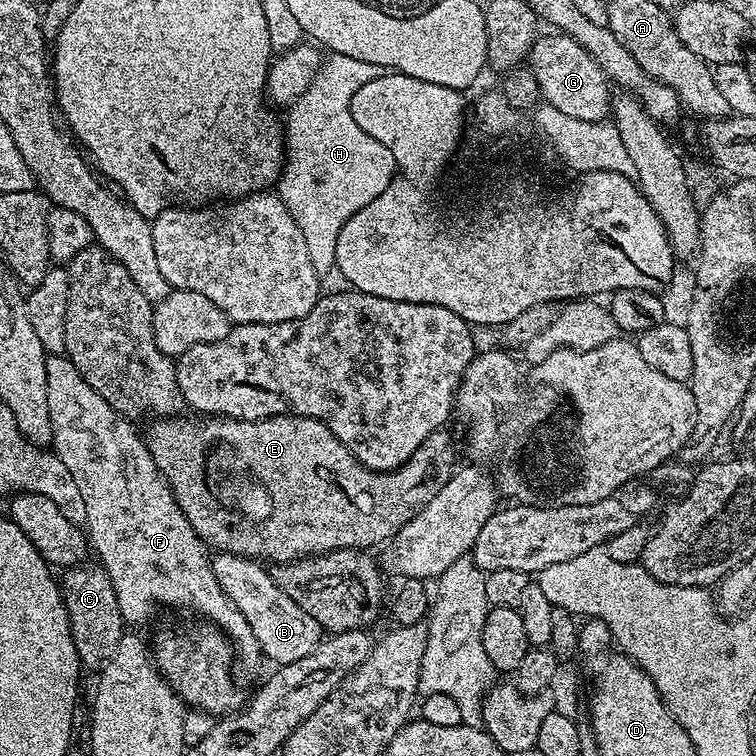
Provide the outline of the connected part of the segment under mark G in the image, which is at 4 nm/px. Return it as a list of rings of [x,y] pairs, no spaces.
[[[555,30],[547,34],[549,36],[537,35],[526,61],[538,82],[541,101],[554,106],[554,110],[562,110],[562,114],[567,114],[569,118],[582,118],[588,122],[605,119],[610,112],[613,93],[608,92],[610,81],[598,62],[594,62],[594,58],[590,58],[590,54],[586,54],[574,38]]]

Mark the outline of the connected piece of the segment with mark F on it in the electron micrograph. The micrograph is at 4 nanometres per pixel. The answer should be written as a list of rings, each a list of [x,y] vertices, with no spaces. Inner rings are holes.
[[[49,355],[46,362],[46,402],[48,417],[52,427],[52,443],[56,456],[70,470],[78,491],[86,505],[86,532],[91,551],[99,567],[110,578],[114,594],[118,598],[118,610],[122,610],[125,625],[144,624],[156,612],[156,604],[165,604],[168,608],[189,608],[197,612],[197,617],[211,622],[232,642],[237,657],[244,660],[261,659],[262,653],[250,630],[250,622],[242,618],[242,610],[226,598],[226,590],[218,586],[209,549],[198,538],[194,526],[182,514],[174,498],[172,488],[158,470],[154,458],[148,452],[148,445],[135,432],[133,421],[115,412],[111,406],[78,374],[78,370],[68,361],[67,355]]]

